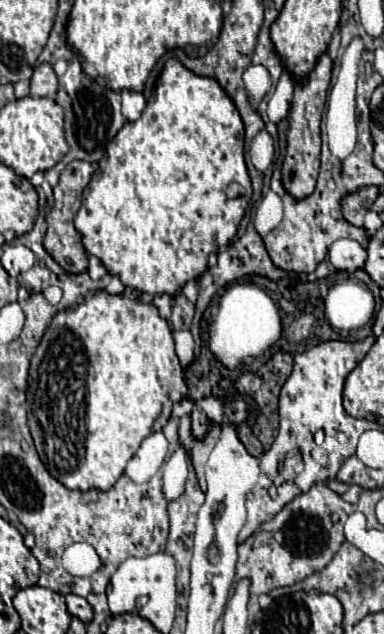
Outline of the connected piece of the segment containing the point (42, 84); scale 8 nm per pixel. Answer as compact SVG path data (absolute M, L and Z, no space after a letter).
M46 62L38 64L30 80L30 96L32 98L40 98L40 96L56 98L56 88L58 88L58 80L56 80L52 66Z

